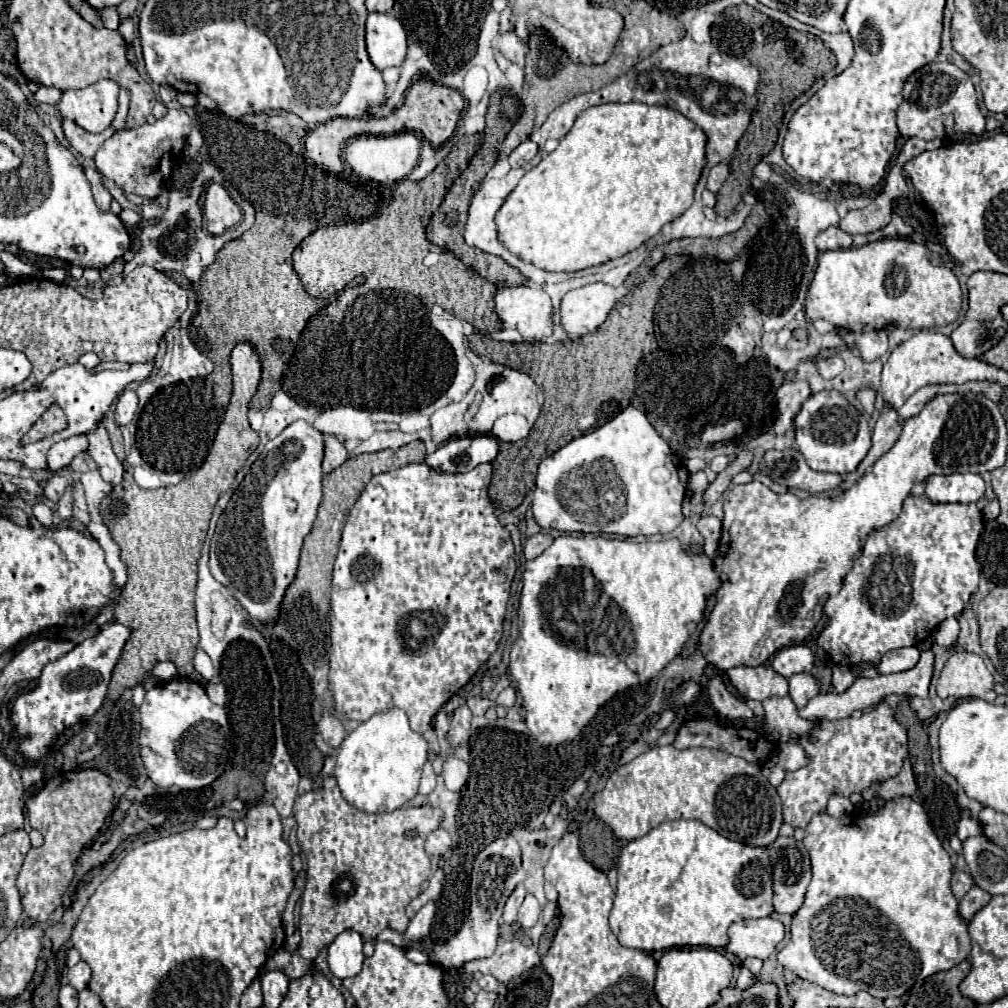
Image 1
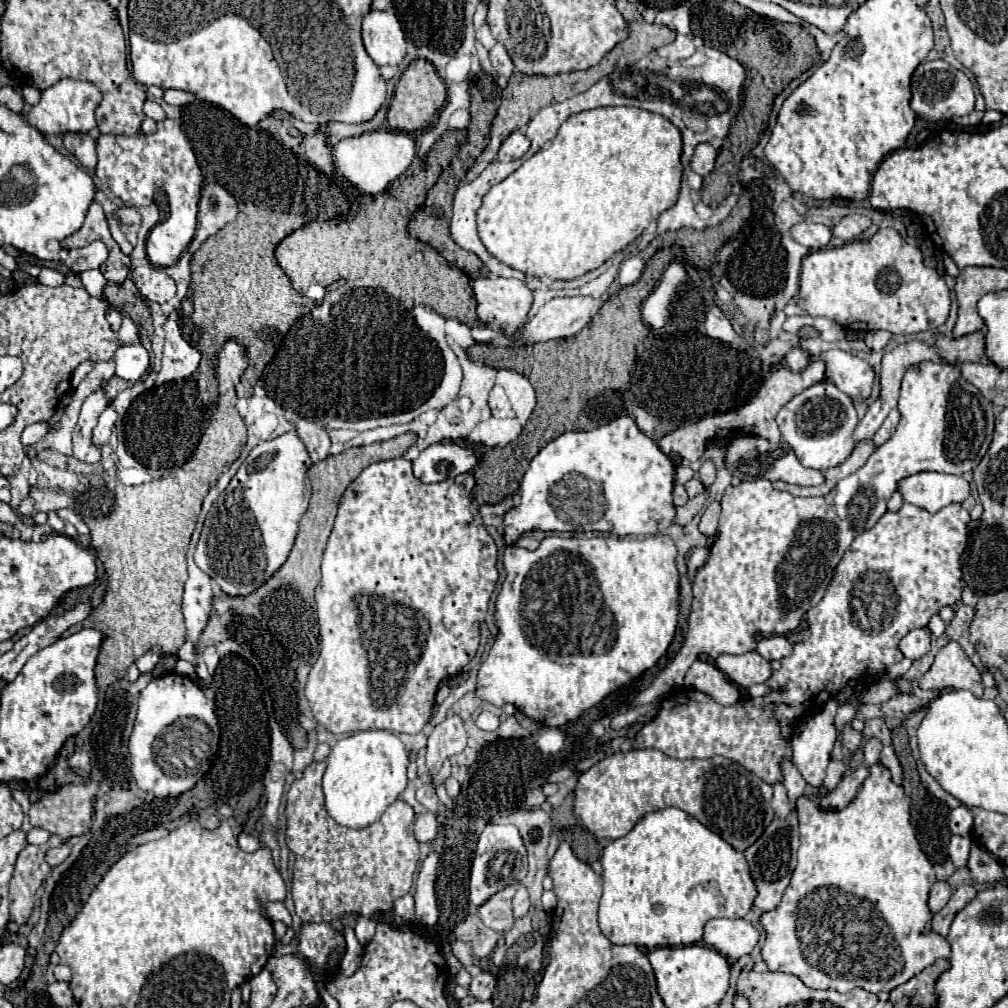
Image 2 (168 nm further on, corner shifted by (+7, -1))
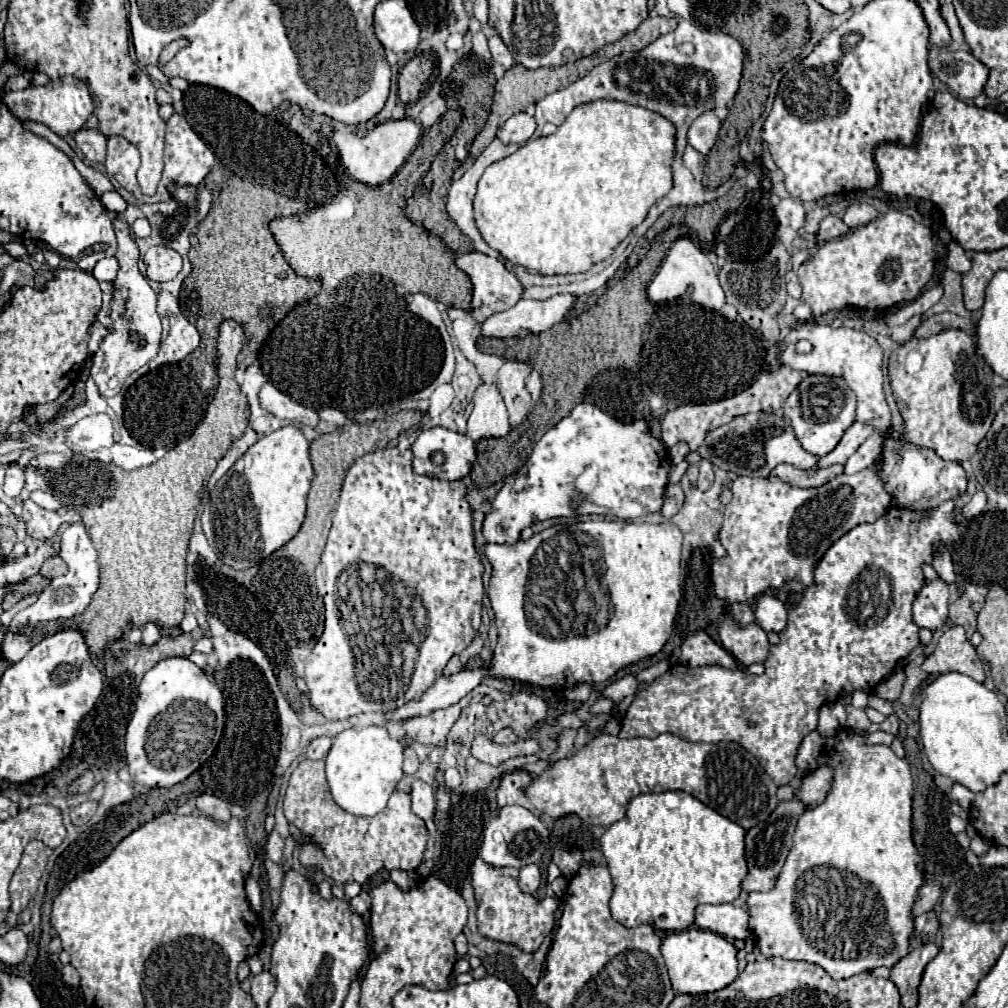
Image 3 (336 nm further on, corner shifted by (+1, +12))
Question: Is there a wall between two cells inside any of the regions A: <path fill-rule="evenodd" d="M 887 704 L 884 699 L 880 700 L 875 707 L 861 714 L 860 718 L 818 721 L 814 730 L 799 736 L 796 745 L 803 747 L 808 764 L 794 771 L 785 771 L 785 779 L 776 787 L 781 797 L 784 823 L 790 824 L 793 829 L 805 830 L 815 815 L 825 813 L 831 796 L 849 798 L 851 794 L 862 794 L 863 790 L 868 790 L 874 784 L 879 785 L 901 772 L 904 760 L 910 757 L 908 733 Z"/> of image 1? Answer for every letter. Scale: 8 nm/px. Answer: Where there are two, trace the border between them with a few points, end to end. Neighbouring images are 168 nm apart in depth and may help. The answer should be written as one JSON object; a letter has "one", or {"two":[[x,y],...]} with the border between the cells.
{"A":"one"}

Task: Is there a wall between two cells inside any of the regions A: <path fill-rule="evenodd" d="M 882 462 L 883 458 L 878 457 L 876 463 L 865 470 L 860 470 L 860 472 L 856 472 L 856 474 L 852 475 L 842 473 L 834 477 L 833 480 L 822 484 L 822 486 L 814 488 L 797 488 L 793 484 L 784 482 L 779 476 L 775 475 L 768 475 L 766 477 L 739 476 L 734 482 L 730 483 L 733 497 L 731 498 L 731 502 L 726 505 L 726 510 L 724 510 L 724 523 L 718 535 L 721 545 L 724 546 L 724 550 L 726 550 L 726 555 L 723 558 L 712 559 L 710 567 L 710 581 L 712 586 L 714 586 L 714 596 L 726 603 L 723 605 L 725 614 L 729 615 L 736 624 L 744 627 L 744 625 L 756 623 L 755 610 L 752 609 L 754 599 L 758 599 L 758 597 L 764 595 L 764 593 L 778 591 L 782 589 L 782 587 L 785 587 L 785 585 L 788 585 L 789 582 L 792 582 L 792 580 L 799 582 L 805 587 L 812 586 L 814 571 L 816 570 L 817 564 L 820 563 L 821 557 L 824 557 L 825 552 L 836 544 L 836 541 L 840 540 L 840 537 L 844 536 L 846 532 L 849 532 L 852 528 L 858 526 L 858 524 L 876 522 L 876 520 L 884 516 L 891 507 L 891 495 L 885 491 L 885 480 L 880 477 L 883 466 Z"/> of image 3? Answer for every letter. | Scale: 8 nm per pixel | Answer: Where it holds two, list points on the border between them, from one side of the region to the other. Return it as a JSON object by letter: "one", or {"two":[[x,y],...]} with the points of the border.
{"A":"one"}

